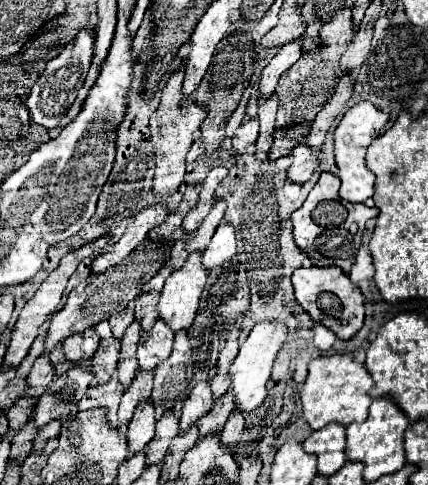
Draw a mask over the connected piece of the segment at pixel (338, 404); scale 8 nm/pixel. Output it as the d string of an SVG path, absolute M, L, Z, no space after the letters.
M349 354L319 356L309 362L309 374L301 388L303 416L313 430L319 430L329 422L339 422L343 426L351 422L363 422L369 414L371 386L373 378L367 368L355 362Z

